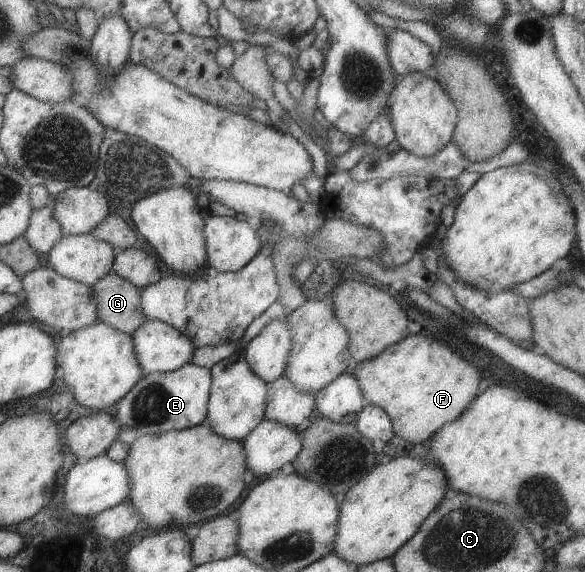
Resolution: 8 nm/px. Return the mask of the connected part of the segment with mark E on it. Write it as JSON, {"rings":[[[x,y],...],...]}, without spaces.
{"rings":[[[186,363],[167,373],[148,373],[117,403],[116,416],[122,425],[134,429],[139,435],[161,435],[168,431],[181,431],[206,422],[207,406],[212,386],[209,368]]]}

